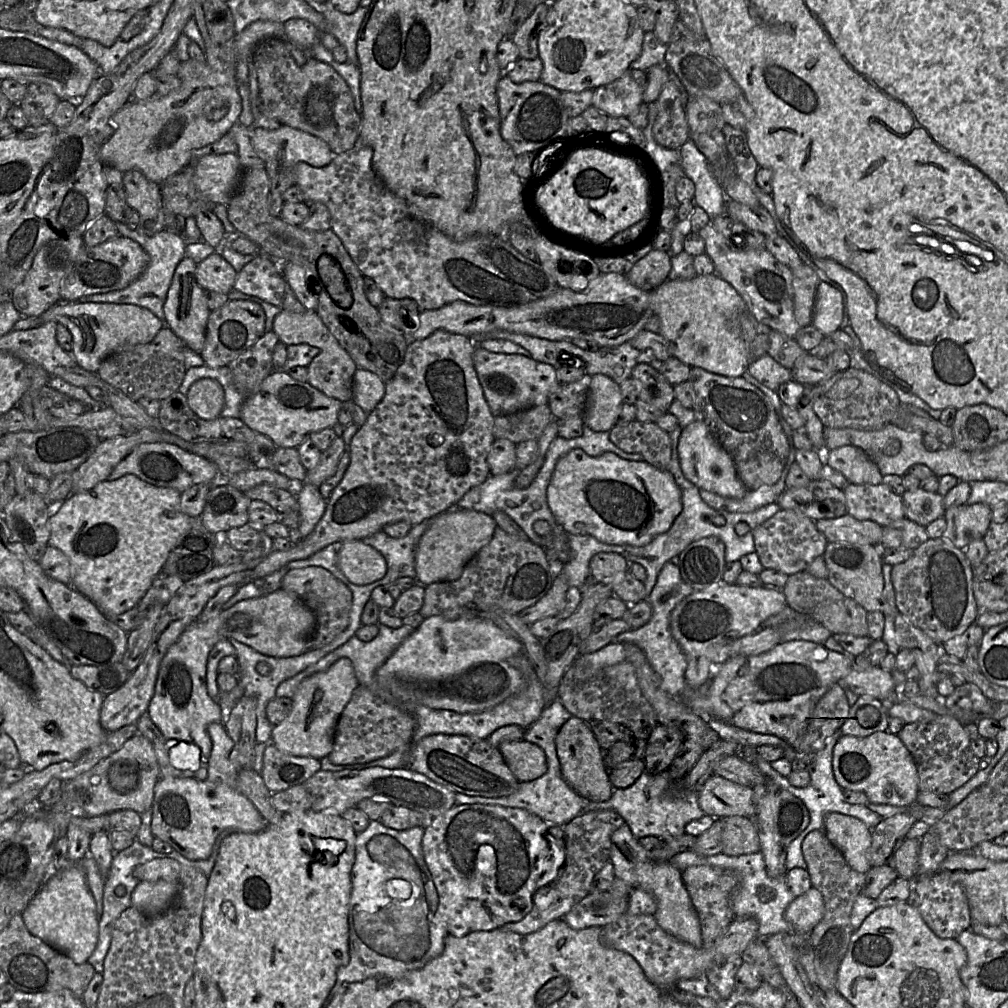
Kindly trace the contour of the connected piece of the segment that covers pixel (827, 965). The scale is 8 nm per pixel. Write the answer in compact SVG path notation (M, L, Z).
M823 830L808 833L801 849L812 887L819 890L823 896L825 912L809 933L808 948L801 953L800 963L810 982L825 993L836 989L837 973L854 933L850 920L852 908L862 891L866 874L857 872L849 866L842 852L830 842Z

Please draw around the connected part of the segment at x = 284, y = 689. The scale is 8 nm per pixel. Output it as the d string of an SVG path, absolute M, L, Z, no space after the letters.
M377 623L377 625L379 627L379 632L373 640L369 642L363 642L359 640L356 635L352 636L346 643L338 647L336 650L330 652L316 663L307 667L302 672L283 681L276 690L276 697L288 697L292 699L298 686L304 679L318 672L327 670L337 660L344 657L349 658L352 661L355 674L360 685L368 687L371 683L373 683L373 680L376 680L377 669L388 660L388 658L394 653L399 645L415 630L413 627L407 625L402 625L400 628L390 628L379 623Z

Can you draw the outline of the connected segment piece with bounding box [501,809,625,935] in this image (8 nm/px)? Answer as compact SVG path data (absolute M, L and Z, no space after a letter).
M610 809L588 811L578 815L563 826L563 859L558 867L557 874L550 871L547 872L547 879L550 880L546 885L539 888L533 896L533 907L531 911L520 921L508 923L501 928L526 935L540 930L549 922L562 919L576 904L578 904L585 896L590 893L590 886L594 876L602 869L602 867L610 861L611 837L613 832L622 826L625 820L622 816Z

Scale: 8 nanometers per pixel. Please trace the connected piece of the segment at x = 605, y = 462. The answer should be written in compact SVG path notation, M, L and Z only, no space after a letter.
M574 448L557 462L547 487L548 506L557 523L570 534L591 535L607 544L643 546L668 531L681 513L682 493L668 469L659 469L646 461L626 460L613 452L591 457Z

